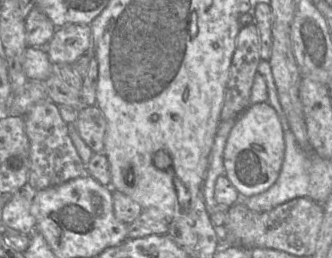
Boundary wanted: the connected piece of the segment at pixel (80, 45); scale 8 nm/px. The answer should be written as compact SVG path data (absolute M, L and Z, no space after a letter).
M69 24L57 28L45 50L50 61L56 65L73 64L91 50L92 30L90 25Z

